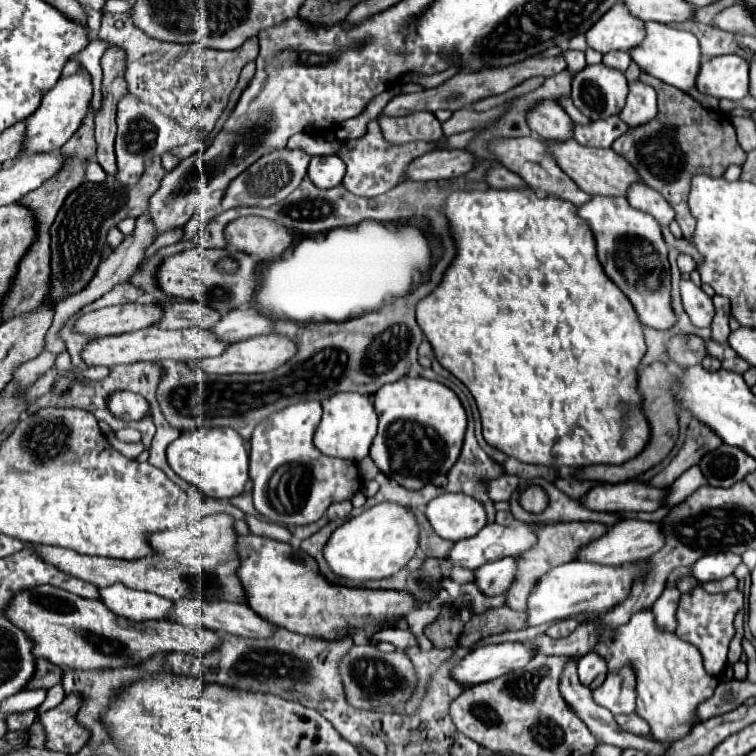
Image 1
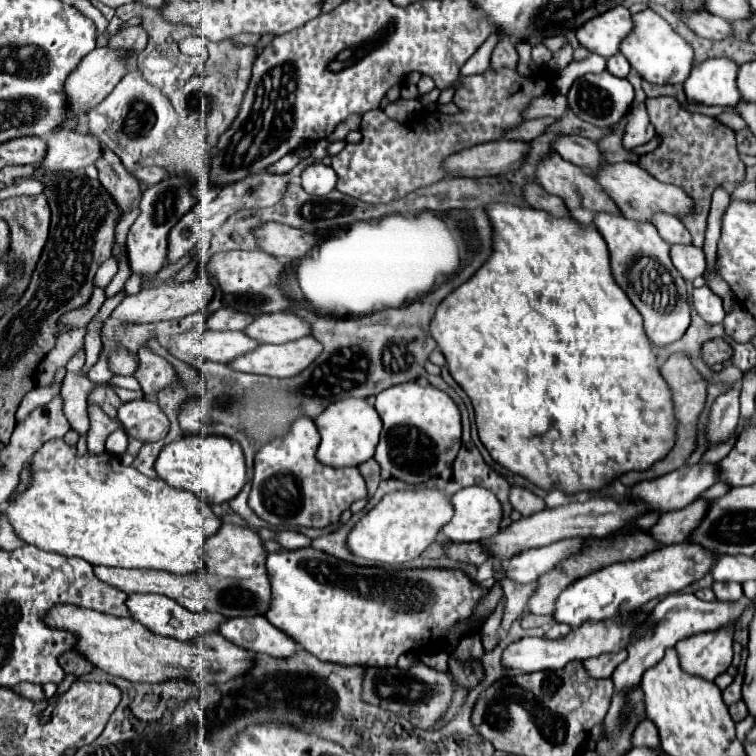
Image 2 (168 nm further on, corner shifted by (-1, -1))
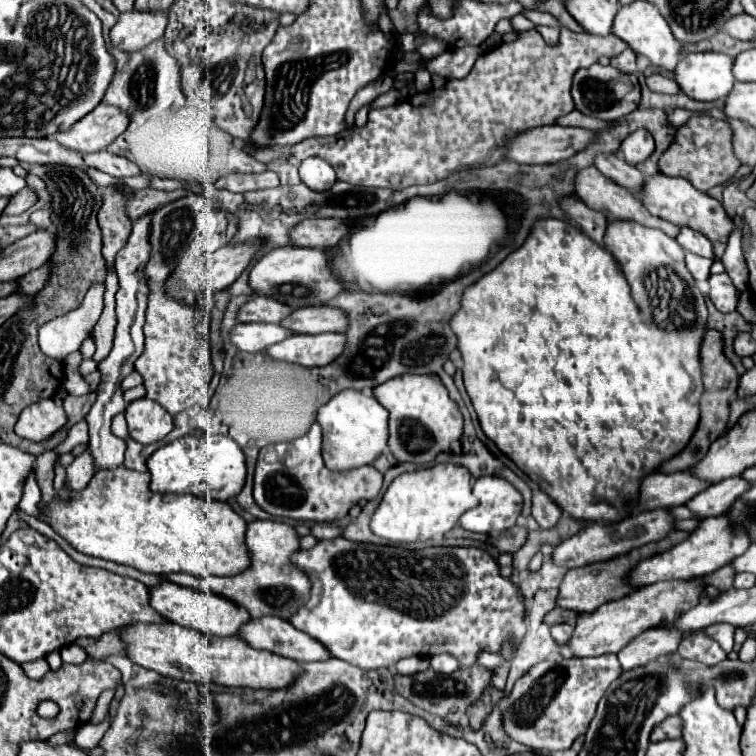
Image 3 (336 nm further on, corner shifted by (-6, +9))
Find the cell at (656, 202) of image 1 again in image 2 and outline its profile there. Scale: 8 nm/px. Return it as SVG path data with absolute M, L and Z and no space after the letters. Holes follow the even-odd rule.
M655 214L653 226L661 234L661 238L669 244L691 244L691 234L687 232L687 228L675 216Z

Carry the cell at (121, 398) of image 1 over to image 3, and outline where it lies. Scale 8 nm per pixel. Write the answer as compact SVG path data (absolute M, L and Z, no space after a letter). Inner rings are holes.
M150 398L130 402L124 414L128 420L130 438L140 444L158 442L174 428L172 416L156 400Z

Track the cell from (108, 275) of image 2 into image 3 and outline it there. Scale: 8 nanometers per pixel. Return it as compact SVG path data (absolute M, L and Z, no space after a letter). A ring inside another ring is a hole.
M94 282L80 308L44 324L38 336L40 350L54 360L64 360L70 352L78 350L86 334L100 318L100 312L104 308L104 292L104 282Z

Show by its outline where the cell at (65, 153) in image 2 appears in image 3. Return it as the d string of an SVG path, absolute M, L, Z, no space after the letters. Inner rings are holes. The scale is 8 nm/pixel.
M98 104L90 114L70 126L66 132L56 132L54 140L64 148L92 154L104 150L116 136L128 128L128 116L116 106Z

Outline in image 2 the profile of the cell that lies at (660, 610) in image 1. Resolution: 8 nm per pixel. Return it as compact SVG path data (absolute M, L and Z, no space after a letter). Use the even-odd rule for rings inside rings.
M671 594L671 596L663 598L655 606L655 610L651 612L649 620L653 622L653 628L649 628L643 636L639 636L635 642L631 642L627 646L629 658L611 676L615 682L615 688L617 690L633 690L639 684L643 672L649 666L655 666L663 658L667 648L673 648L679 640L699 634L699 632L715 632L725 626L735 626L749 604L751 604L751 600L745 596L739 598L737 602L721 602L721 600L703 602L695 594Z

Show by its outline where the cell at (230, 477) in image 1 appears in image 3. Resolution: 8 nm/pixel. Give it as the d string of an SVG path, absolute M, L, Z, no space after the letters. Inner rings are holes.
M188 434L162 448L148 458L152 476L150 488L156 492L194 494L208 500L230 500L238 496L246 482L246 458L242 448L224 434Z

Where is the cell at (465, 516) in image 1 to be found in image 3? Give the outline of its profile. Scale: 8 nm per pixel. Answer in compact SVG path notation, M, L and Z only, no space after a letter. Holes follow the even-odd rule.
M480 476L472 484L478 506L462 514L458 524L470 532L498 536L518 522L522 512L520 492L498 476Z

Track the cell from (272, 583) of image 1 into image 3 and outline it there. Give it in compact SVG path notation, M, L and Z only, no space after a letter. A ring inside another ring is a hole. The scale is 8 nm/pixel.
M334 538L320 540L310 550L294 552L290 562L312 582L308 602L290 616L290 624L326 644L334 658L362 670L390 668L408 656L436 656L442 652L454 654L460 666L472 666L478 652L498 652L508 634L514 634L518 644L526 632L524 604L518 598L518 588L500 576L494 558L480 548L406 550L400 546L358 544L356 560L356 542Z

